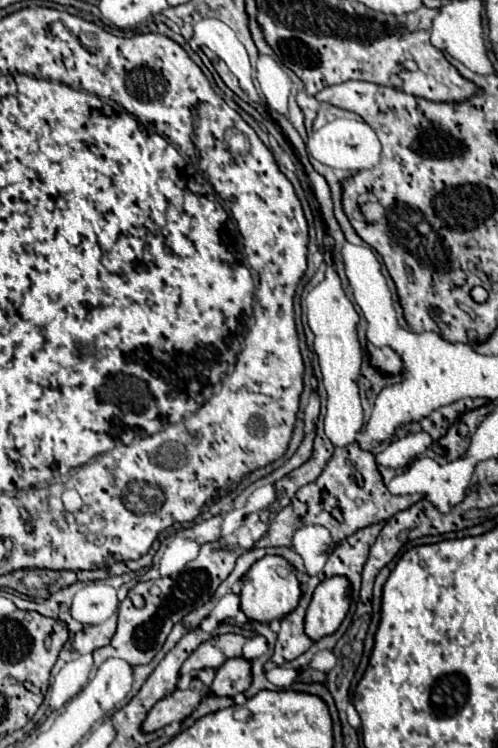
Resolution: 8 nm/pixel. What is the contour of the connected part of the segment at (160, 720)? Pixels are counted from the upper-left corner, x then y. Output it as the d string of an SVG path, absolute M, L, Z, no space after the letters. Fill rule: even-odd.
M176 690L170 696L156 702L156 706L148 712L148 718L142 724L144 732L154 732L164 728L170 722L182 722L186 716L194 712L194 708L200 704L202 692L200 690Z

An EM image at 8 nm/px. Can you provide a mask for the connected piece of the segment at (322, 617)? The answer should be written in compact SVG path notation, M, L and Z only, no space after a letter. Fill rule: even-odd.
M326 578L316 586L306 610L306 634L312 640L336 632L350 608L350 590L348 578Z

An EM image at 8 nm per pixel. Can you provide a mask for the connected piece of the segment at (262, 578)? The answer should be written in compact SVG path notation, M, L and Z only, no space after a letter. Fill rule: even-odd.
M264 556L262 560L254 562L242 580L244 586L240 592L240 606L250 620L270 622L274 618L284 618L298 606L298 600L302 596L300 582L294 574L294 566L280 556Z

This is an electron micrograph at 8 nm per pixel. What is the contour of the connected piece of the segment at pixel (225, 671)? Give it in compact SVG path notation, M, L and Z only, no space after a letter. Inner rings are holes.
M230 658L216 670L216 678L210 686L210 692L216 696L236 696L244 692L252 682L250 660L246 658Z

